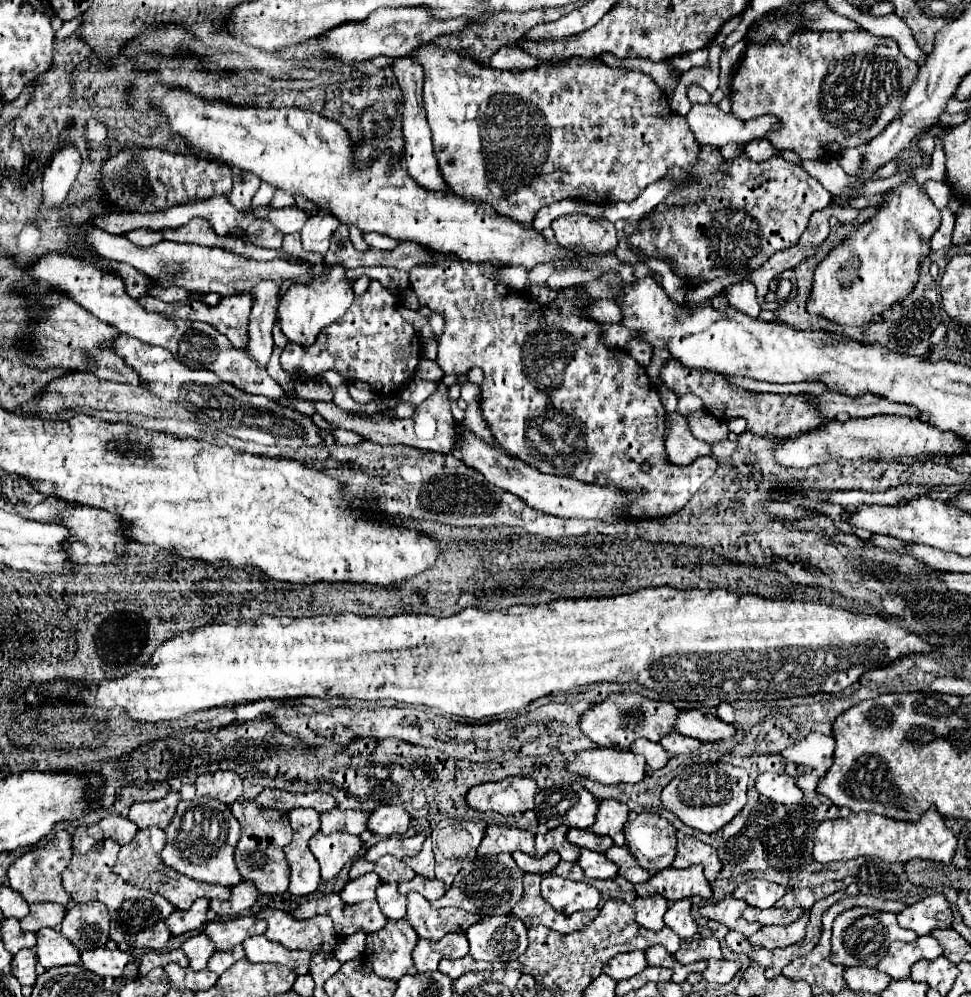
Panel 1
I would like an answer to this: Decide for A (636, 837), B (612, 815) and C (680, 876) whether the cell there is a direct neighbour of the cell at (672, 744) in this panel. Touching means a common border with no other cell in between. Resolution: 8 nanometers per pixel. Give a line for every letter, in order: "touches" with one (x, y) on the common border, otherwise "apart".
A: apart
B: apart
C: apart

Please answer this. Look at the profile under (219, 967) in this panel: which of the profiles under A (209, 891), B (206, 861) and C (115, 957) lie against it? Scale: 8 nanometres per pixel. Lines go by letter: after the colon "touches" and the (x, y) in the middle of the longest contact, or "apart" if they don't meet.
A: apart
B: apart
C: apart

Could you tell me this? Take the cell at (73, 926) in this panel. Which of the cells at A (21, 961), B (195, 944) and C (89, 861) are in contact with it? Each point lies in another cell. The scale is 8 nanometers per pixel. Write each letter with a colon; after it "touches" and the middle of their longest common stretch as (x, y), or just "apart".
A: apart
B: apart
C: touches (104, 906)

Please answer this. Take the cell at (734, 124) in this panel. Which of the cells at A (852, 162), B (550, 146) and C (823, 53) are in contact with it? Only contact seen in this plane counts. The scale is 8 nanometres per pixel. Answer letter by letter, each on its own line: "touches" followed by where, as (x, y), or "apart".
A: apart
B: touches (692, 131)
C: touches (756, 118)

